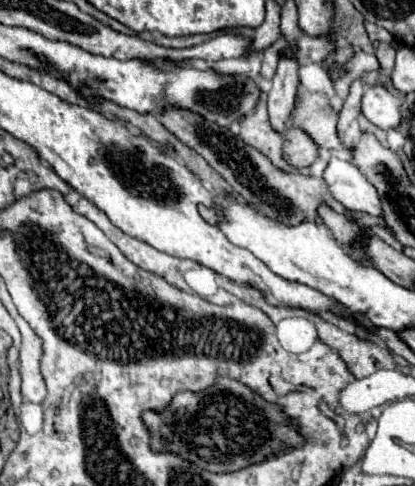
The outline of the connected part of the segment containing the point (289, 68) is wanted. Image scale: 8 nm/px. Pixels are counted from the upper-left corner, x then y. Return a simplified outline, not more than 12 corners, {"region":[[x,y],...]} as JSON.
{"region":[[281,56],[267,102],[271,126],[285,130],[299,86],[295,56]]}

